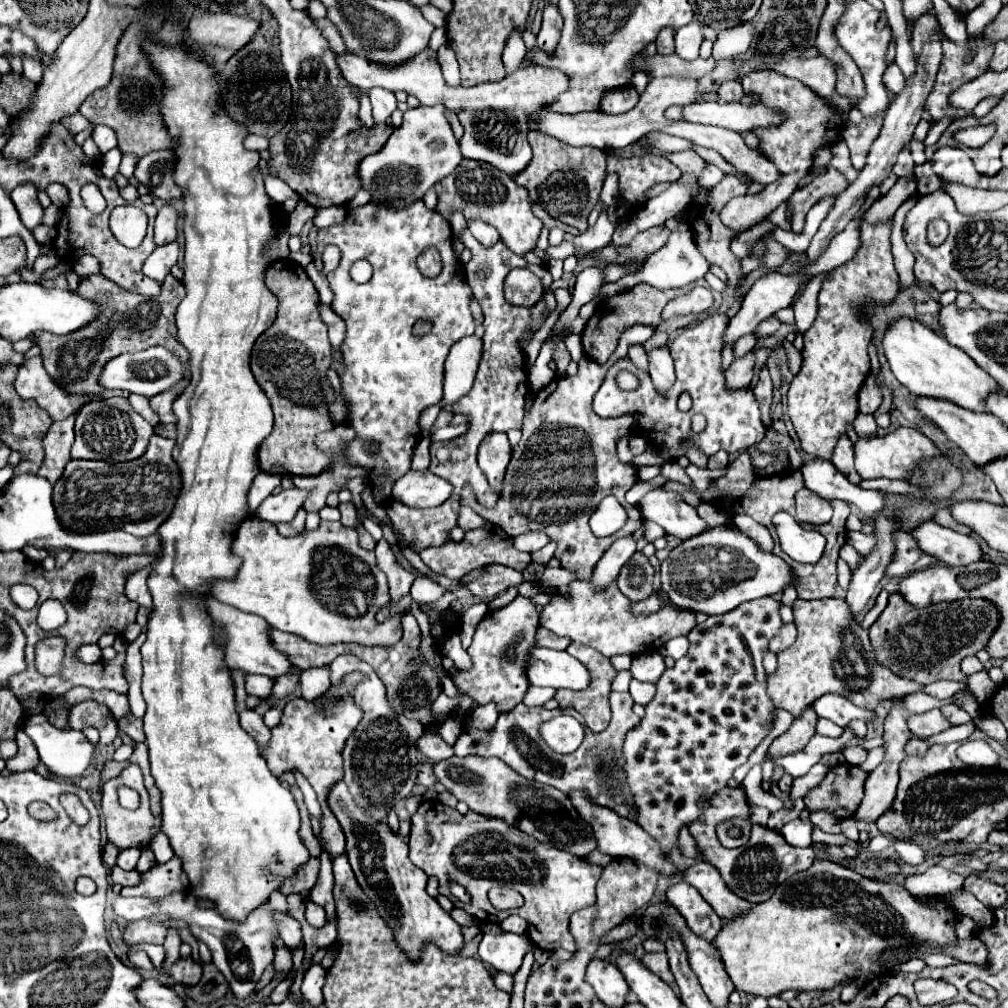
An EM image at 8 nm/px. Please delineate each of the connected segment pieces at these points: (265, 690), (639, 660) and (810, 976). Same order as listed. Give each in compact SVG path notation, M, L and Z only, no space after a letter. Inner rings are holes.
M247 675L247 693L249 695L259 695L261 699L267 699L271 695L273 681L263 677L263 675Z
M659 651L653 653L643 653L633 657L633 665L631 665L631 675L639 681L651 681L657 683L659 677L665 671L665 661L663 655Z
M815 859L809 869L781 883L771 899L753 905L749 913L737 917L735 921L727 921L711 943L721 953L725 971L735 989L743 993L751 993L755 997L773 997L789 989L827 991L849 977L869 981L881 975L881 951L899 951L903 945L915 945L919 941L931 941L937 945L957 941L955 915L957 913L941 899L925 903L915 899L897 883L873 881L839 863Z

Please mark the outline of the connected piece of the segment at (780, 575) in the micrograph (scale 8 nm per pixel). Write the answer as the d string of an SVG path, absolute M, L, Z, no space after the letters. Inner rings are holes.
M729 523L707 529L703 535L695 535L695 539L687 539L675 547L661 563L661 581L663 591L677 607L721 615L745 601L781 593L787 585L793 585L795 577L781 557L763 551L753 539Z

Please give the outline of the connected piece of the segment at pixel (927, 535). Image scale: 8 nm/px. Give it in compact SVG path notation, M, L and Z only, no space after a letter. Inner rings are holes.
M933 521L923 523L911 531L911 535L925 553L937 557L943 565L967 565L985 559L979 543L973 537L961 535Z

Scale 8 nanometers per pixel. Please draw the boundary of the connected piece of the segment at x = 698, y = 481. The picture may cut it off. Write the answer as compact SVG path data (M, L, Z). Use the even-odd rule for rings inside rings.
M689 465L685 471L687 471L687 475L691 477L697 493L703 493L703 491L709 487L709 477L713 477L713 475L711 475L711 473L713 473L711 469L699 469L699 467L695 467L695 465Z

